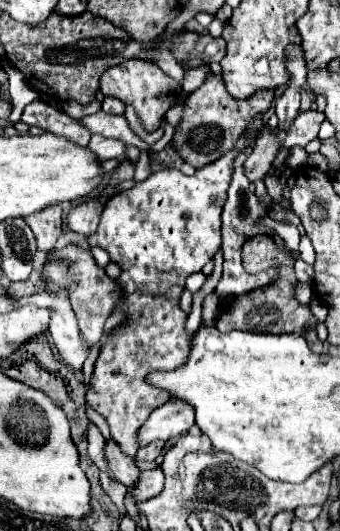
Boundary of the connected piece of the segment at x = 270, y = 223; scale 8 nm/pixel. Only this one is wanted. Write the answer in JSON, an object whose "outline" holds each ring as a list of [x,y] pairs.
{"outline":[[[266,216],[265,219],[262,219],[261,223],[277,231],[277,234],[282,238],[282,240],[284,240],[286,246],[293,251],[294,256],[296,258],[300,258],[299,243],[301,234],[296,226],[291,224],[283,224],[280,222],[276,222],[269,216]]]}

